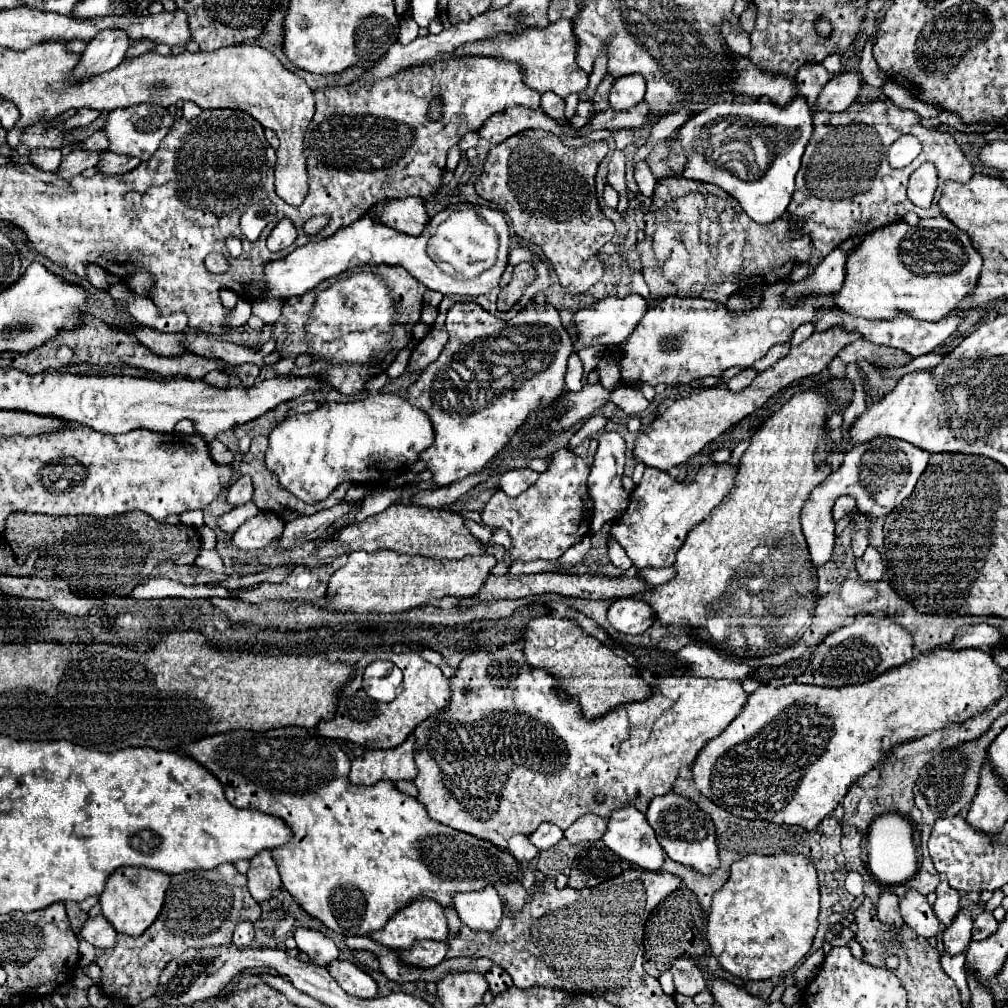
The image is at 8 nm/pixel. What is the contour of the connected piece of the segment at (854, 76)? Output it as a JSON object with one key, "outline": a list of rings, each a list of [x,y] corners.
{"outline":[[[845,71],[837,77],[833,77],[827,87],[823,87],[815,109],[827,109],[827,111],[845,111],[849,105],[853,105],[861,93],[861,77],[859,73]]]}

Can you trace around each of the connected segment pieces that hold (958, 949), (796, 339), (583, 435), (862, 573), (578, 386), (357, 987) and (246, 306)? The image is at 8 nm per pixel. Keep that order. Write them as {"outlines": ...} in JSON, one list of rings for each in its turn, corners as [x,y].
{"outlines":[[[[967,907],[959,909],[955,921],[943,931],[943,945],[951,955],[967,951],[971,943],[971,925],[973,925],[971,911]]],[[[805,323],[805,325],[797,327],[797,331],[795,331],[793,339],[791,339],[791,345],[799,345],[799,343],[805,341],[813,331],[815,331],[815,325],[813,325],[813,323]]],[[[593,415],[593,417],[589,417],[589,419],[583,423],[583,427],[569,439],[569,445],[567,445],[567,447],[569,447],[569,449],[575,449],[583,439],[587,439],[587,437],[603,431],[605,425],[607,425],[607,419],[605,419],[603,415]]],[[[867,547],[863,557],[855,559],[855,569],[863,581],[881,581],[883,579],[883,561],[875,547]]],[[[573,353],[569,357],[569,369],[567,369],[567,377],[565,377],[565,387],[567,391],[580,391],[582,389],[584,367],[577,353]]],[[[337,959],[335,963],[327,965],[327,971],[343,987],[343,991],[353,997],[373,999],[377,995],[377,983],[349,961]]],[[[239,299],[237,307],[233,309],[233,313],[229,313],[229,315],[223,319],[223,325],[227,325],[229,328],[240,327],[247,323],[249,317],[251,317],[251,303]]]]}

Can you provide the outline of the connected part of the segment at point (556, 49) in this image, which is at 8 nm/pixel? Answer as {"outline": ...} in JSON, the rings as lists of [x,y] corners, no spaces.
{"outline":[[[559,19],[555,23],[549,23],[547,27],[539,29],[527,29],[519,35],[499,35],[497,39],[485,39],[485,41],[473,41],[457,47],[453,53],[457,57],[465,55],[483,55],[483,57],[497,57],[497,59],[509,59],[519,65],[519,69],[525,69],[525,83],[539,91],[553,91],[559,97],[567,97],[571,93],[579,93],[587,87],[589,75],[577,67],[575,61],[575,37],[573,37],[573,27],[569,19]]]}

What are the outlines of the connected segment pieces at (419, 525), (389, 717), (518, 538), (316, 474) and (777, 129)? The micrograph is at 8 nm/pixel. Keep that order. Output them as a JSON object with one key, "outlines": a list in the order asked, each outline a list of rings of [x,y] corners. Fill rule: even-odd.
{"outlines":[[[[391,505],[389,509],[385,509],[379,515],[367,517],[363,523],[347,523],[339,529],[335,529],[335,533],[317,547],[317,559],[325,559],[325,557],[339,557],[339,555],[347,555],[349,551],[361,551],[365,549],[367,553],[375,553],[377,549],[393,549],[405,555],[423,555],[423,557],[435,557],[435,559],[463,559],[465,555],[483,555],[485,553],[485,545],[473,537],[469,533],[469,529],[463,523],[463,517],[459,513],[451,513],[447,509],[429,509],[429,507],[419,507],[419,505]]],[[[365,653],[355,663],[355,677],[339,689],[339,703],[335,709],[335,717],[331,721],[321,721],[317,725],[319,735],[329,739],[345,739],[357,745],[365,745],[369,749],[395,749],[399,747],[413,729],[425,721],[431,713],[439,711],[449,703],[449,677],[441,673],[439,667],[427,663],[421,659],[419,653]],[[375,659],[389,659],[403,671],[403,691],[401,695],[391,703],[379,703],[367,697],[367,693],[361,687],[361,675],[363,669],[375,661]]],[[[569,449],[553,453],[551,467],[539,475],[539,479],[519,497],[507,497],[503,491],[495,491],[485,505],[481,517],[487,527],[501,527],[513,539],[513,549],[507,551],[505,561],[557,561],[571,545],[579,543],[591,527],[591,497],[587,491],[589,465]]],[[[375,393],[375,395],[367,395],[365,399],[361,401],[351,401],[351,403],[323,403],[317,411],[313,413],[305,413],[305,415],[293,415],[293,417],[287,417],[283,423],[279,423],[271,433],[269,433],[269,447],[265,451],[265,467],[277,477],[279,485],[283,489],[287,489],[291,495],[295,495],[297,499],[305,501],[305,503],[319,503],[323,499],[327,499],[341,483],[361,483],[361,485],[385,484],[397,473],[401,473],[405,467],[403,465],[413,465],[419,455],[433,445],[433,439],[435,439],[435,431],[433,431],[433,425],[431,425],[431,419],[417,407],[413,407],[407,399],[395,395],[395,393]]],[[[795,97],[789,107],[777,107],[771,101],[711,105],[709,109],[693,115],[681,129],[677,129],[679,141],[689,155],[689,163],[679,177],[715,183],[723,187],[731,197],[735,197],[755,223],[773,223],[787,211],[795,189],[795,175],[799,171],[801,155],[811,133],[813,119],[803,97]],[[767,131],[773,131],[779,139],[785,137],[785,143],[777,147],[769,169],[763,175],[755,175],[751,169],[751,143],[755,137],[763,137],[767,141]]]]}

